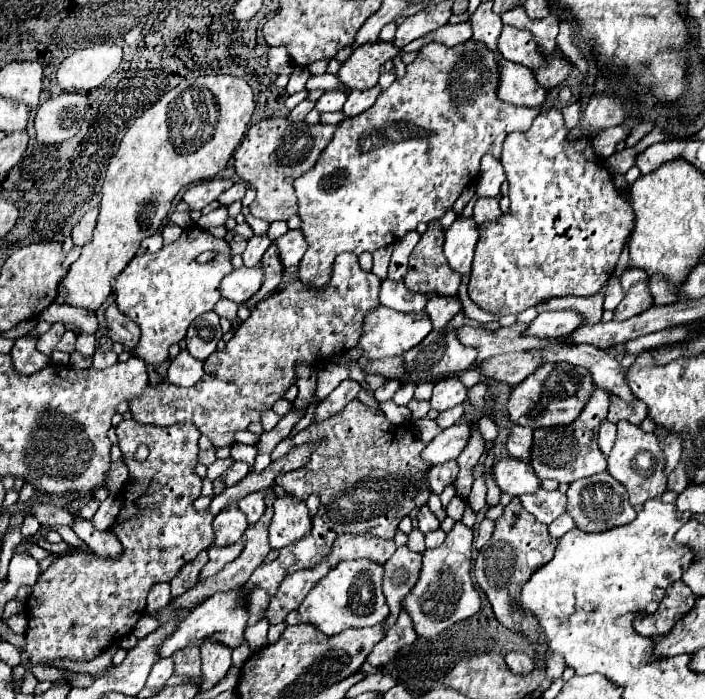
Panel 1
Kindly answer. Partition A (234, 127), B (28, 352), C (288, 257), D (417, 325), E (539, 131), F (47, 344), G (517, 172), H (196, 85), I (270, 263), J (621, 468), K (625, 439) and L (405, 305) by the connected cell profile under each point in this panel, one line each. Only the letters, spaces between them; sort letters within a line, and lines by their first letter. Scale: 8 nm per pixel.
A H
B
C
D
E G
F
I
J K
L

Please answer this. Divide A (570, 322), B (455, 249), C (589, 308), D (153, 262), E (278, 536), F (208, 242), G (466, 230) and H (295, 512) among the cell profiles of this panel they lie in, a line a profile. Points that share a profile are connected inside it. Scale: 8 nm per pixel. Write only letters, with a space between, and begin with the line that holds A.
A
B G
C
D F
E H

